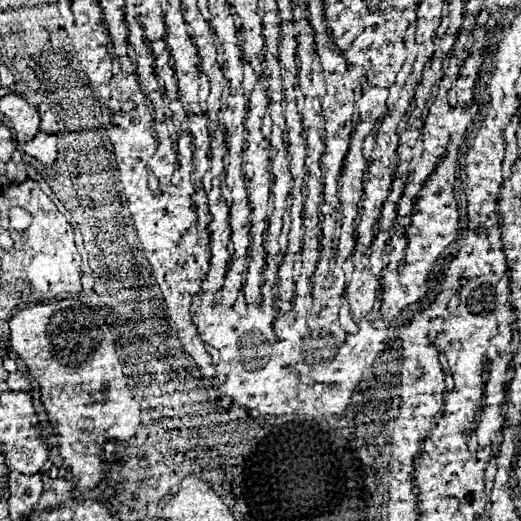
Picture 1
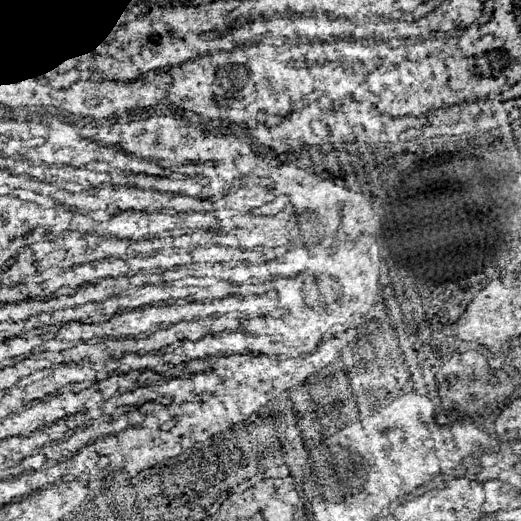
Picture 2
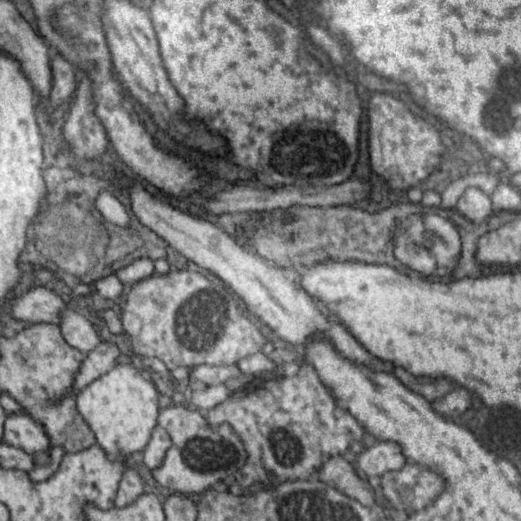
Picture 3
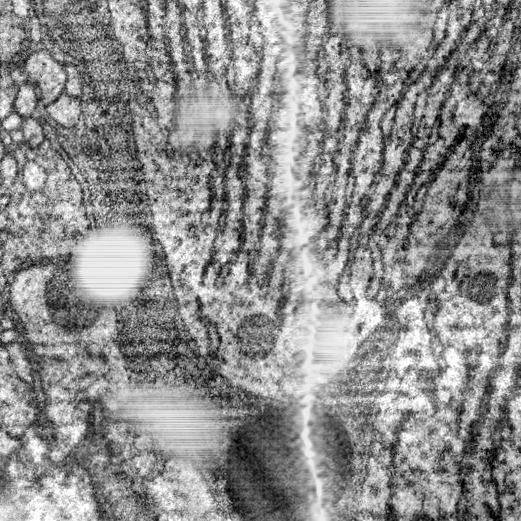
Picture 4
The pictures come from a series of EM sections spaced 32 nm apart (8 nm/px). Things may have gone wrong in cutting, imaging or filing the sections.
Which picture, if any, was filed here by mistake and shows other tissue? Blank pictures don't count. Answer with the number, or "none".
3

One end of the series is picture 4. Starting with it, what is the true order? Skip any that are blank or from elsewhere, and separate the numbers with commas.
4, 2, 1

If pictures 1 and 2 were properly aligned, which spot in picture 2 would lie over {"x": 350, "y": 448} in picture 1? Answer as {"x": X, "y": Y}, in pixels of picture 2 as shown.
{"x": 400, "y": 181}

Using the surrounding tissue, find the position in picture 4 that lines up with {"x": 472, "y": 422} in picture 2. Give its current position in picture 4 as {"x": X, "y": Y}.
{"x": 85, "y": 442}

